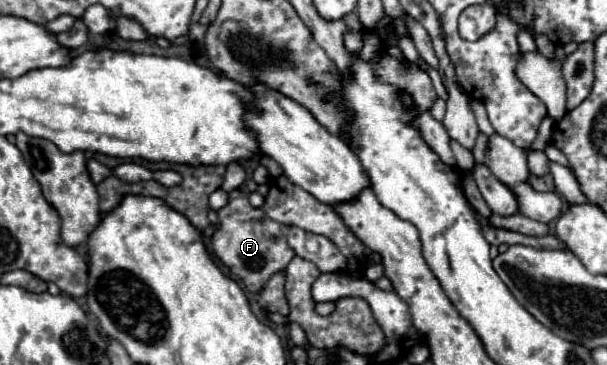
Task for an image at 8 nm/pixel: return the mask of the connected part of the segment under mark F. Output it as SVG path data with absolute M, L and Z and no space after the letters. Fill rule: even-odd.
M235 189L229 193L229 203L217 211L219 227L211 237L213 253L219 261L229 269L229 273L243 283L243 287L251 293L263 289L269 277L277 271L283 271L287 263L295 257L295 251L289 247L285 237L285 225L271 221L263 209L255 209L249 205L247 193L243 189Z

